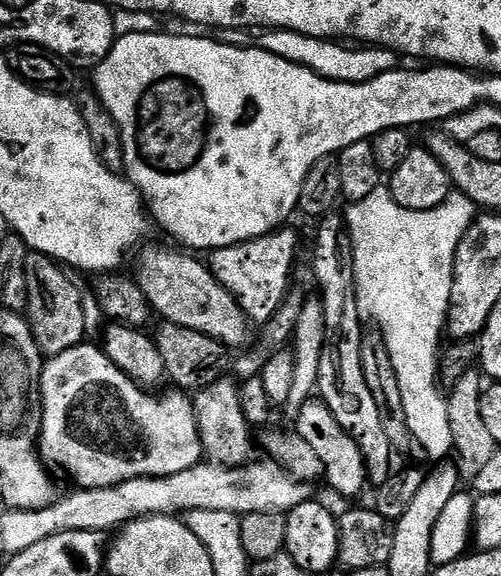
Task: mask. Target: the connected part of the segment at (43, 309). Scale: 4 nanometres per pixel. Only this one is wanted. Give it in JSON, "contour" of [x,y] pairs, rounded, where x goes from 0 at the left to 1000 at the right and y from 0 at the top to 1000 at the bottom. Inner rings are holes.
{"contour":[[[60,438],[50,446],[50,490],[54,491],[54,526],[50,528],[48,542],[54,545],[54,556],[58,559],[58,571],[66,576],[66,587],[74,590],[74,599],[82,606],[84,615],[96,616],[98,620],[108,620],[118,616],[126,609],[134,609],[142,602],[164,597],[172,590],[174,580],[170,576],[170,563],[166,561],[166,526],[162,524],[166,509],[164,503],[154,503],[154,495],[136,481],[140,476],[132,472],[128,465],[116,455],[104,453],[90,439],[70,439]]]}

